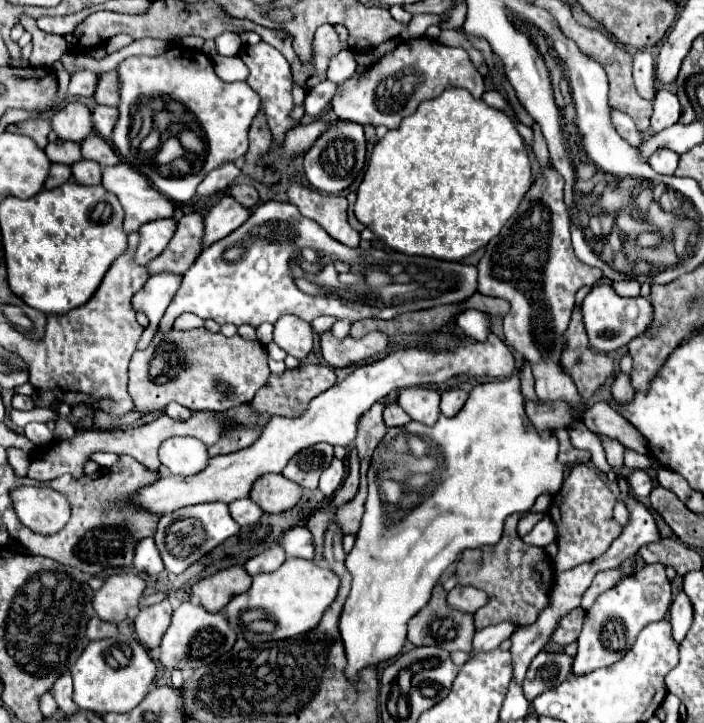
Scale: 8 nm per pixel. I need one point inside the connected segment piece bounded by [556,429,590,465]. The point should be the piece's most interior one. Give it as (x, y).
(569, 455)

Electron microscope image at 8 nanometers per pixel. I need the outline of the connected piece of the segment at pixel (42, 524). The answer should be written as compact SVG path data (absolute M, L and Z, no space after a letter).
M30 487L30 489L22 489L22 493L28 493L28 495L16 497L16 491L14 491L12 495L14 509L20 521L32 531L42 535L52 535L68 523L70 505L64 495L48 487Z

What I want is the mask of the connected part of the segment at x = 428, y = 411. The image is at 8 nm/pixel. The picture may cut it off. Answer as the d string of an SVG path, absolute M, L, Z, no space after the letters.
M424 387L402 389L398 395L398 405L414 419L424 425L434 425L440 415L440 393Z

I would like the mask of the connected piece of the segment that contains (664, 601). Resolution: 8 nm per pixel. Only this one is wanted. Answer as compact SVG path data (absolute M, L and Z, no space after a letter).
M646 565L636 573L622 577L618 585L602 593L596 603L586 611L584 627L578 637L578 653L574 657L574 675L592 673L594 669L610 667L612 663L620 661L626 651L632 649L636 635L642 631L644 625L666 617L670 603L672 591L670 581L664 573L664 565Z

